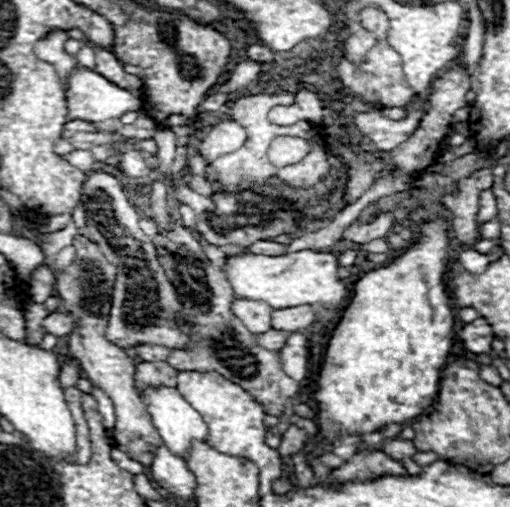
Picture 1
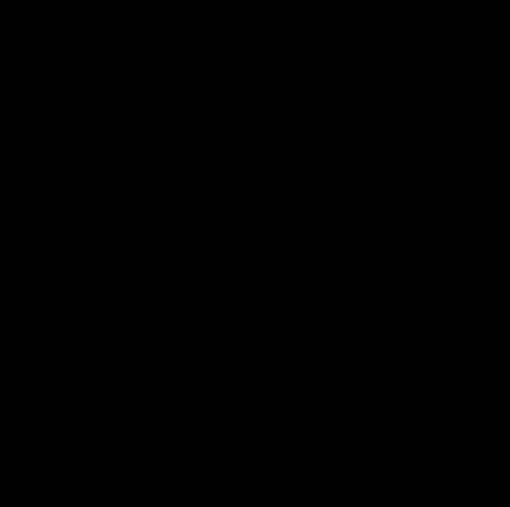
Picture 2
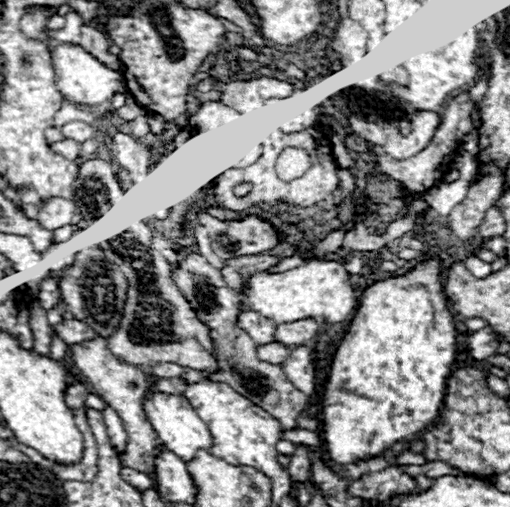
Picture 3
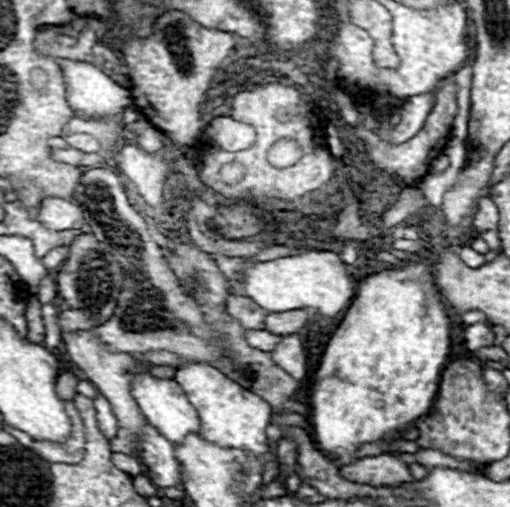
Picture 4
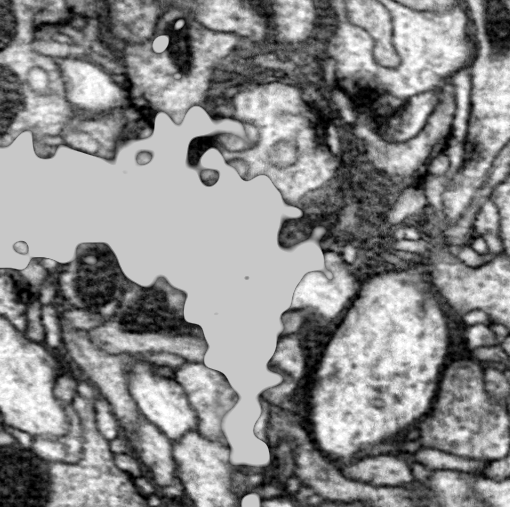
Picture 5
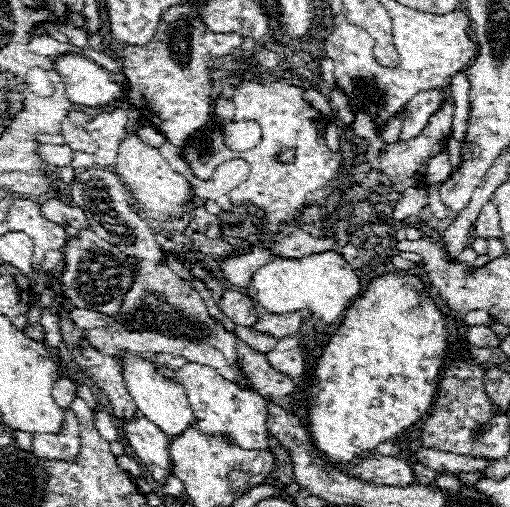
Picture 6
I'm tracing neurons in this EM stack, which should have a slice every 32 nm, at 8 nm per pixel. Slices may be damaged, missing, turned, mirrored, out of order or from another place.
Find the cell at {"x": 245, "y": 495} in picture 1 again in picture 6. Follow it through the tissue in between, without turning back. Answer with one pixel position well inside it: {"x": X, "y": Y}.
{"x": 215, "y": 473}

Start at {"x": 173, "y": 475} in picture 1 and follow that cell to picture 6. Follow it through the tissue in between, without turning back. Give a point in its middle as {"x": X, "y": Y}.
{"x": 150, "y": 445}

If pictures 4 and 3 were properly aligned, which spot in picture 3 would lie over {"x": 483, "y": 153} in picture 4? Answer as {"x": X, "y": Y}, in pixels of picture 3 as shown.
{"x": 492, "y": 168}

